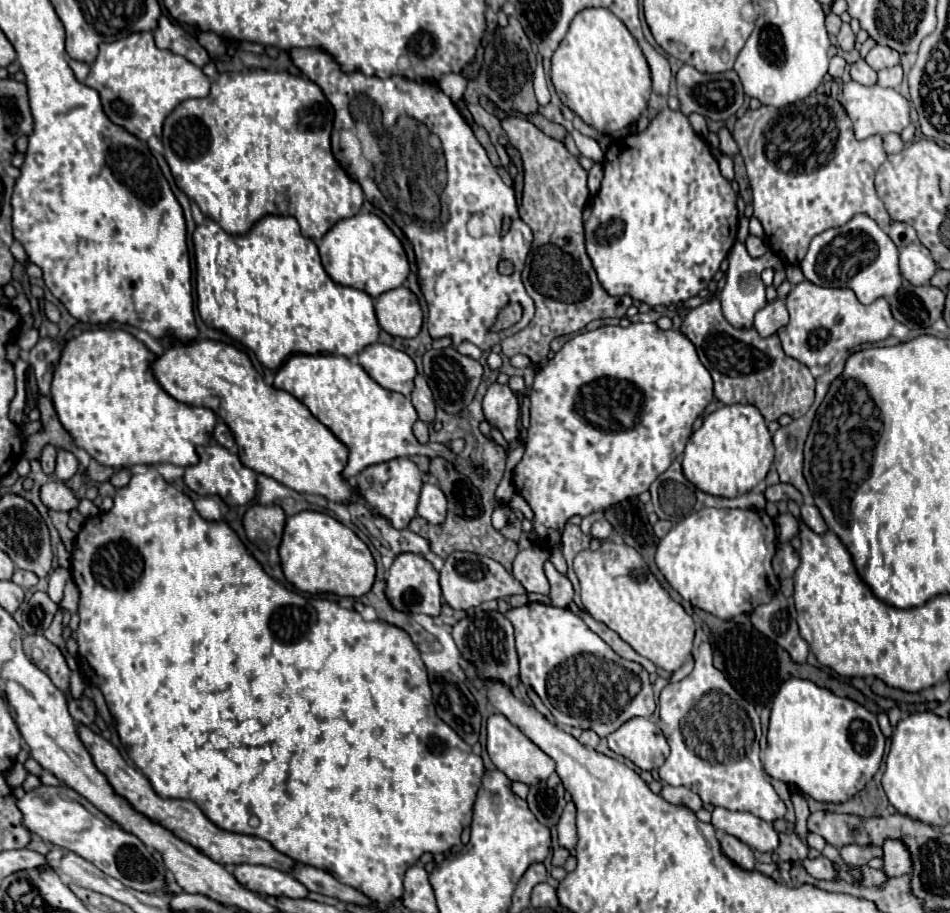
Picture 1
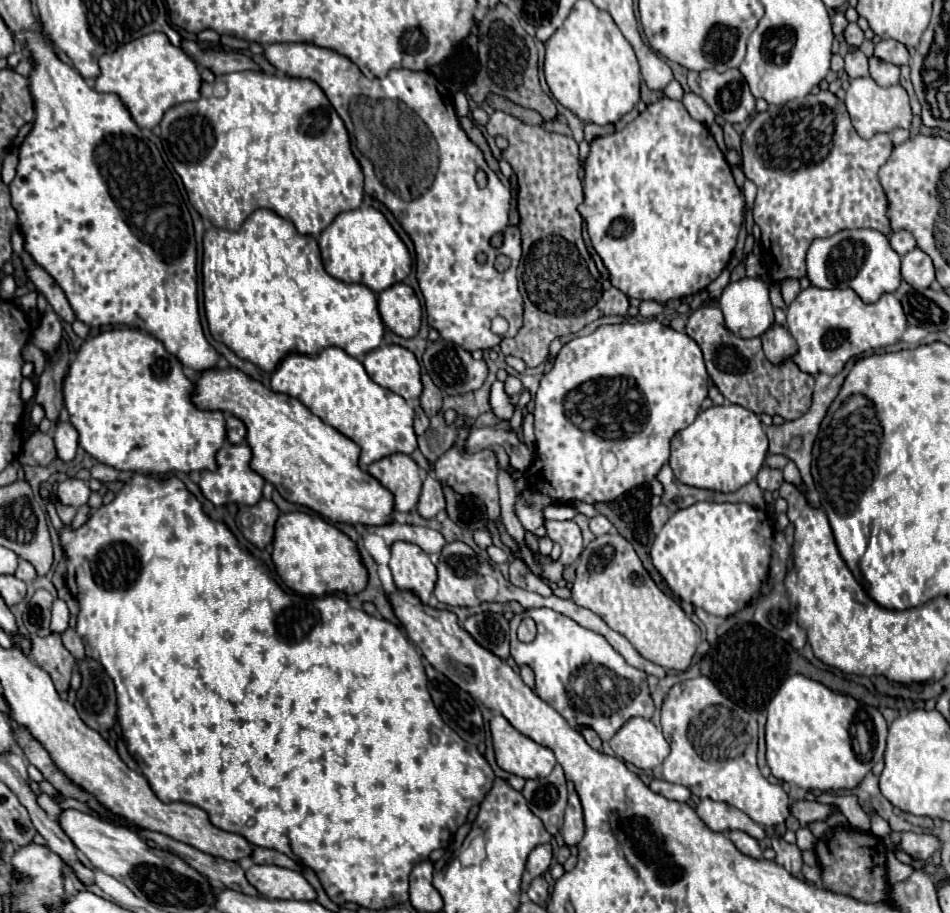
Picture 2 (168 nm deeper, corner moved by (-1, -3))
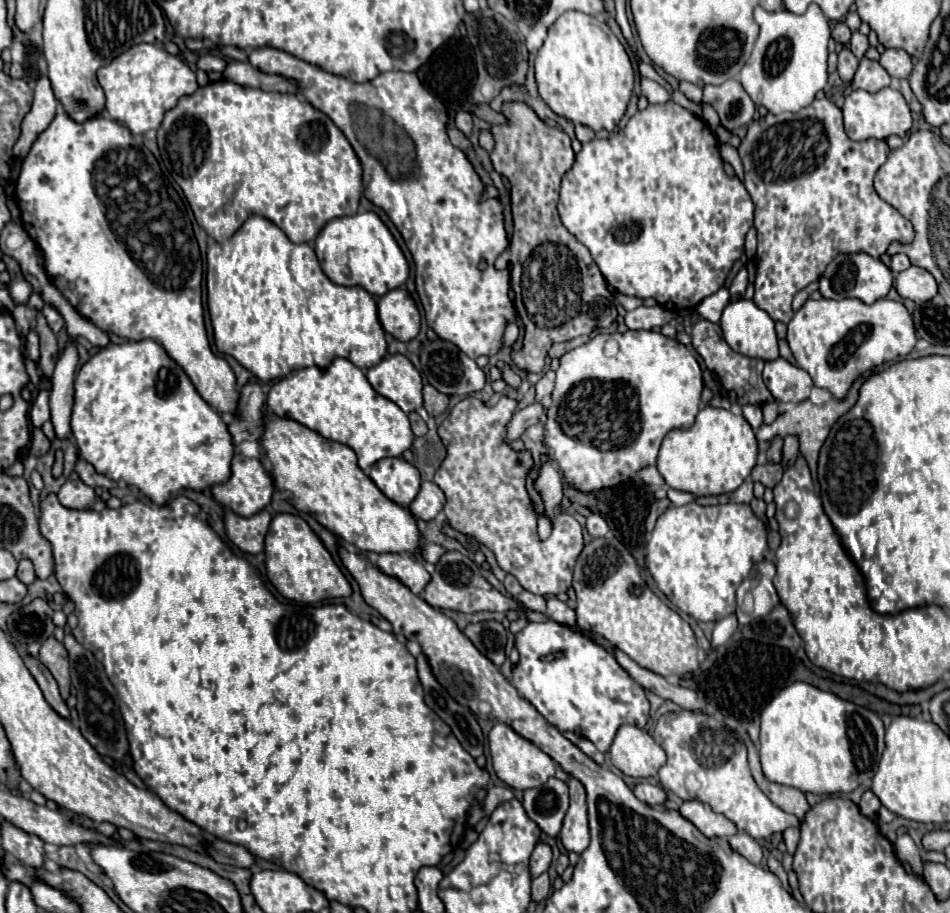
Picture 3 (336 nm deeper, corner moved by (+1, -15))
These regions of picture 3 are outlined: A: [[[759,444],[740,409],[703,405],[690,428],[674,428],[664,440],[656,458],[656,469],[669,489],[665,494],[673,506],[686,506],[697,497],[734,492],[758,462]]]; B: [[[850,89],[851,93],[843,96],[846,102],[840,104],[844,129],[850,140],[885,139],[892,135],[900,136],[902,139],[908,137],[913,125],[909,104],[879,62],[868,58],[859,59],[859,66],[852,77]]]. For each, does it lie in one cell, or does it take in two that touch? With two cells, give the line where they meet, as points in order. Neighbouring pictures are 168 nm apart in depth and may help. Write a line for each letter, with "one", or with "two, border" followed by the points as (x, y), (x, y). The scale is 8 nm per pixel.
A: two, border (669, 488), (688, 491), (696, 497)
B: two, border (892, 85), (885, 85), (872, 92), (861, 88), (852, 90)

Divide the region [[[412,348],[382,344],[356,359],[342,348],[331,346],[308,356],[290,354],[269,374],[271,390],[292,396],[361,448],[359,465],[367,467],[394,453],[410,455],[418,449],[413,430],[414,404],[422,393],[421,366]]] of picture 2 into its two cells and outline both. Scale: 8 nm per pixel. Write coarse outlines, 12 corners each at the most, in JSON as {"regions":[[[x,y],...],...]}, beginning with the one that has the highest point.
{"regions":[[[382,344],[360,358],[374,383],[409,404],[422,393],[412,348]],[[331,346],[269,378],[361,448],[361,468],[419,448],[414,404]]]}

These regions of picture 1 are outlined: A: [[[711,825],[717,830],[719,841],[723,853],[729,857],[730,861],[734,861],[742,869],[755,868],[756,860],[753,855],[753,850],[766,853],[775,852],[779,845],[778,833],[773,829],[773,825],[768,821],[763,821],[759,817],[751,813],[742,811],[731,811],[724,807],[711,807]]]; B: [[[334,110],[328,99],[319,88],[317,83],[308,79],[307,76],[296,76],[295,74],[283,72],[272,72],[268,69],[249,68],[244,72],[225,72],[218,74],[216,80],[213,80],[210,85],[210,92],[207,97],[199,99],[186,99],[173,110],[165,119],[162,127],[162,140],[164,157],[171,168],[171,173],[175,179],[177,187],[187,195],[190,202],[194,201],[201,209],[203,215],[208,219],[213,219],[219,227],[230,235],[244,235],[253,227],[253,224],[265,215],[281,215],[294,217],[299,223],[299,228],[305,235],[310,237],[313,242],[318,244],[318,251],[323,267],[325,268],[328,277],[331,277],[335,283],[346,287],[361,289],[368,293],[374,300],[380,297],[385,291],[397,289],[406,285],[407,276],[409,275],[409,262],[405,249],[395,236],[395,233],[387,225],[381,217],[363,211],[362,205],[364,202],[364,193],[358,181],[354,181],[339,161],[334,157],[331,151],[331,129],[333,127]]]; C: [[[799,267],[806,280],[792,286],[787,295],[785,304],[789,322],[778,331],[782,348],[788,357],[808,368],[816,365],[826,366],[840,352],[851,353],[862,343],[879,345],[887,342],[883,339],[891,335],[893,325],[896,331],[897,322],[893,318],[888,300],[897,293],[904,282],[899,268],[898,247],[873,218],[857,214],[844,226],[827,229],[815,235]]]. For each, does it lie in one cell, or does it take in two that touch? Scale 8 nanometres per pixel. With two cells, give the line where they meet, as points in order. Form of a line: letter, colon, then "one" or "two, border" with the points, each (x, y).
A: two, border (717, 831), (733, 834), (753, 849)
B: two, border (362, 211), (341, 218), (317, 243)
C: two, border (806, 280), (825, 287), (848, 287), (865, 304), (880, 297), (884, 297), (887, 300)

